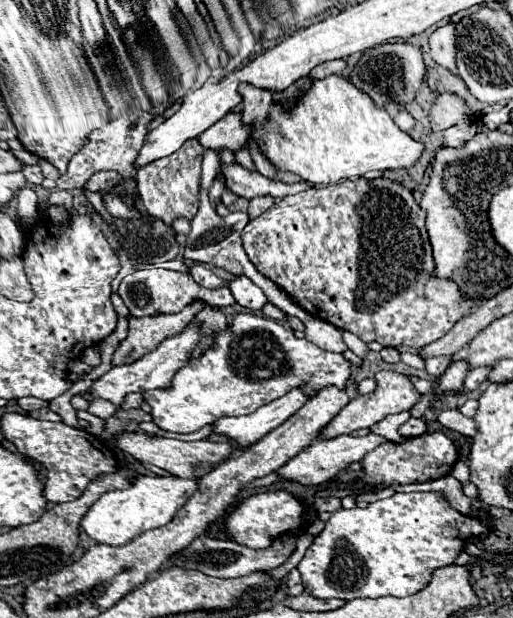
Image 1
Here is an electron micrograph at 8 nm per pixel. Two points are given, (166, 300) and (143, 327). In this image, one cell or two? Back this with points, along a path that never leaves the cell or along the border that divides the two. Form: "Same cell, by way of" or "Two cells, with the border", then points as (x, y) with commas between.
Two cells, with the border (131, 316), (135, 318), (148, 318), (160, 316), (161, 314), (173, 315), (181, 312), (192, 301), (200, 300), (204, 301), (204, 303)

